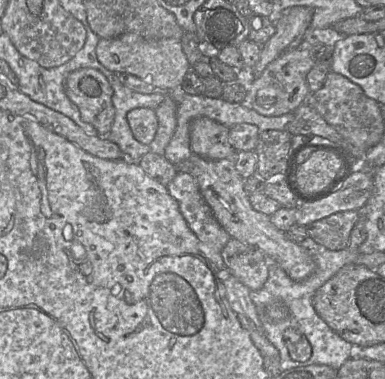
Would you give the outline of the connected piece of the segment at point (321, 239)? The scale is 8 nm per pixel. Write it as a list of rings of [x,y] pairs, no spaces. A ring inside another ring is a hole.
[[[343,211],[312,222],[305,228],[317,244],[338,251],[348,248],[351,231],[360,217],[360,211]]]

